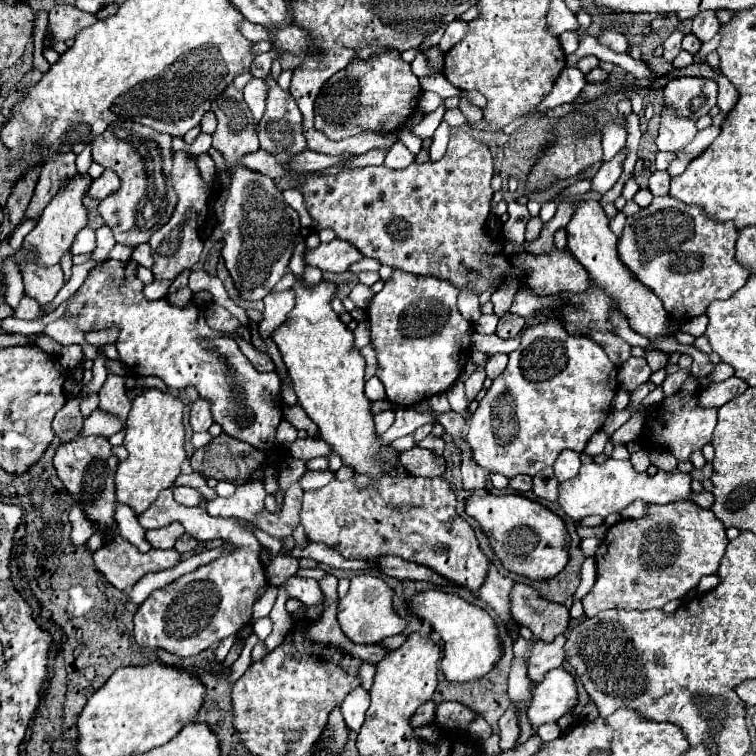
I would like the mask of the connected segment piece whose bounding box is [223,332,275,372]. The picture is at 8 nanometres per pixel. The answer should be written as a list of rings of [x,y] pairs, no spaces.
[[[223,332],[224,335],[230,335],[236,339],[240,350],[246,357],[248,357],[249,361],[256,367],[256,369],[260,372],[270,372],[275,371],[275,365],[267,353],[256,350],[251,343],[244,341],[237,333],[227,333]]]

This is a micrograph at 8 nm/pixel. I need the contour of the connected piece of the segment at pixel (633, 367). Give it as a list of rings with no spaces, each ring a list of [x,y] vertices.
[[[630,357],[626,363],[622,363],[618,367],[618,381],[620,381],[620,389],[624,391],[632,391],[636,389],[640,383],[646,383],[650,377],[650,367],[646,363],[644,357]]]

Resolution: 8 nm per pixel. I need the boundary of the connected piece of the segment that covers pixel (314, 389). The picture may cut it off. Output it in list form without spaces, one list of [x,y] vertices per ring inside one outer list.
[[[296,277],[290,289],[294,291],[296,305],[286,321],[272,331],[272,341],[278,345],[288,367],[298,403],[318,425],[320,437],[342,457],[344,465],[352,465],[356,473],[370,477],[378,473],[406,475],[398,461],[376,461],[382,443],[374,431],[370,401],[364,395],[364,357],[354,345],[354,333],[332,309],[332,299],[338,291],[336,283],[320,281],[306,285],[302,277]]]

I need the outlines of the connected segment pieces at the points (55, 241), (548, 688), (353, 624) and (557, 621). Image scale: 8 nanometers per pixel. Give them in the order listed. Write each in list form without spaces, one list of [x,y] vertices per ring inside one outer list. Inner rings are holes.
[[[76,173],[74,179],[70,179],[70,183],[62,183],[62,191],[58,191],[58,195],[48,203],[46,211],[38,219],[38,225],[26,235],[22,251],[16,253],[16,263],[22,263],[24,251],[36,251],[36,257],[44,267],[50,267],[60,261],[64,251],[70,249],[74,235],[82,227],[86,227],[86,207],[84,207],[82,199],[84,199],[84,193],[86,193],[90,181],[92,181],[92,177],[88,177],[88,173]]]
[[[562,667],[546,673],[544,681],[536,685],[530,707],[526,711],[530,723],[540,727],[564,717],[578,703],[576,681]]]
[[[358,575],[352,577],[352,585],[350,591],[344,599],[340,599],[338,603],[338,623],[344,631],[344,635],[354,641],[354,643],[378,643],[384,637],[392,637],[396,633],[402,633],[406,629],[406,619],[402,619],[394,607],[392,607],[392,599],[394,599],[394,591],[392,587],[380,579],[380,577],[372,577],[372,575]]]
[[[516,583],[510,591],[512,617],[526,625],[536,639],[550,641],[558,635],[564,635],[570,623],[570,613],[564,605],[550,603],[538,595],[532,585]]]

